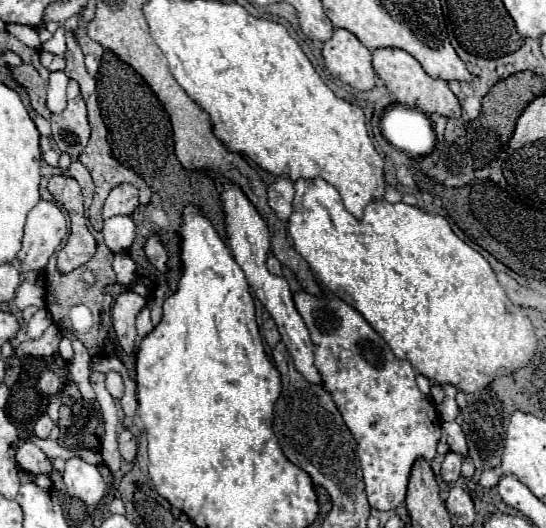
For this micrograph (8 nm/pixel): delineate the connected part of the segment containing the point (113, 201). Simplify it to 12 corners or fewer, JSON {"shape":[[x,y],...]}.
{"shape":[[116,185],[104,203],[104,217],[132,215],[138,207],[134,185]]}

